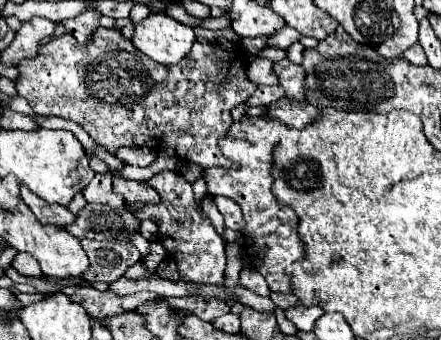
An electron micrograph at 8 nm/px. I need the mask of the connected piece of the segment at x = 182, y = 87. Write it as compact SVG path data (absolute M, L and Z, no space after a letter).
M116 28L94 30L90 44L80 44L70 34L52 38L48 44L40 46L34 58L20 60L16 68L20 72L16 90L22 98L28 100L36 114L54 114L80 124L88 136L106 152L116 154L122 146L146 146L154 152L174 148L182 164L196 162L204 170L212 166L232 166L232 162L218 150L218 140L224 138L226 130L232 126L230 110L242 104L256 90L256 84L246 78L246 64L238 58L236 48L226 50L222 46L196 40L190 54L182 62L176 66L162 66L140 50L134 50L132 42Z

